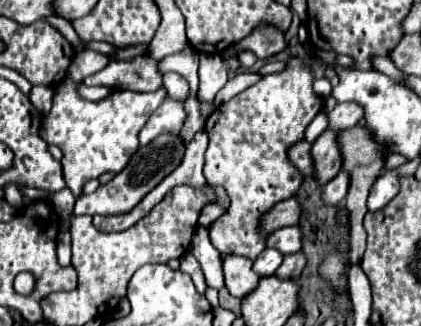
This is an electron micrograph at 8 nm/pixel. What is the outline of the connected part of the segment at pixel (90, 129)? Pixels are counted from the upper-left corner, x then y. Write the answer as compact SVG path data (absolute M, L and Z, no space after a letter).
M67 77L56 86L54 93L54 106L50 114L44 118L40 136L48 144L56 144L62 148L62 168L66 186L78 198L82 196L82 188L88 180L98 178L104 172L122 172L128 164L130 156L138 150L138 132L142 130L144 122L150 114L164 102L166 90L164 86L156 92L140 92L115 90L104 100L91 102L82 100L77 92L77 83Z

